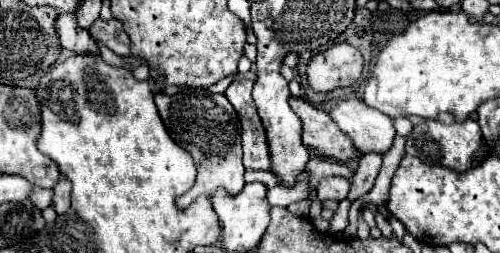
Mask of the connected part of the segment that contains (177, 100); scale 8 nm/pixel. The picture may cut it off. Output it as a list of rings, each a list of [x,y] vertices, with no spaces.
[[[184,89],[176,95],[156,95],[156,107],[160,117],[182,149],[186,149],[196,163],[198,177],[194,187],[180,195],[178,209],[186,209],[198,195],[212,197],[214,191],[224,189],[230,195],[238,195],[244,187],[244,165],[242,165],[242,143],[240,143],[240,121],[224,93],[210,93],[206,89]]]

